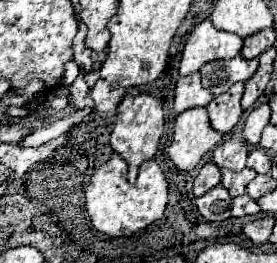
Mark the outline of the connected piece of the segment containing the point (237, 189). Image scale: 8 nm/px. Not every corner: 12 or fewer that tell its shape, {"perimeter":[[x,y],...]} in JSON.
{"perimeter":[[223,168],[221,186],[235,196],[245,194],[257,172]]}

